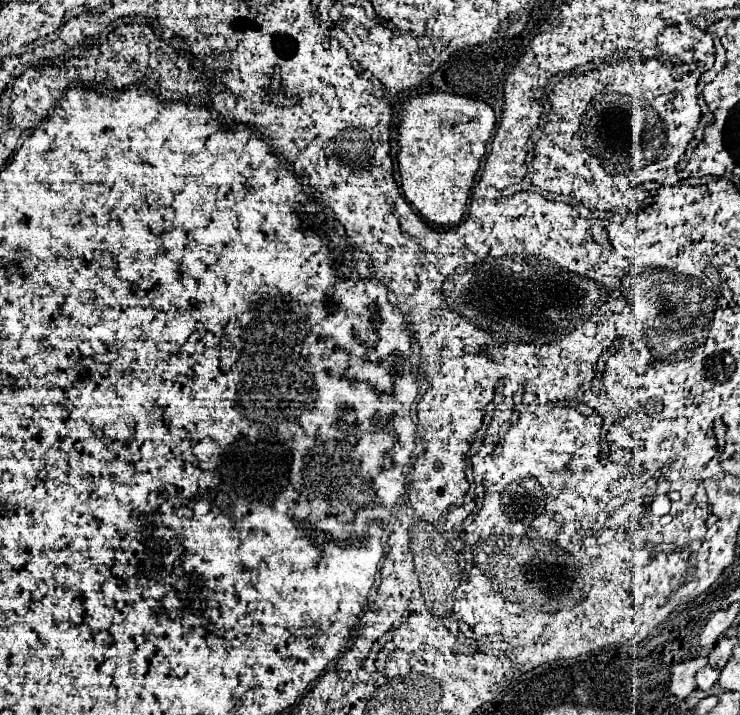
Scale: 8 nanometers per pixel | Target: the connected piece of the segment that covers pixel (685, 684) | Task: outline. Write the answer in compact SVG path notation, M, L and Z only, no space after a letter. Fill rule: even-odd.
M692 658L692 660L684 660L672 666L672 678L668 684L668 690L676 696L676 698L686 698L692 690L696 690L694 684L694 674L696 670L700 670L702 666L706 666L706 658Z

